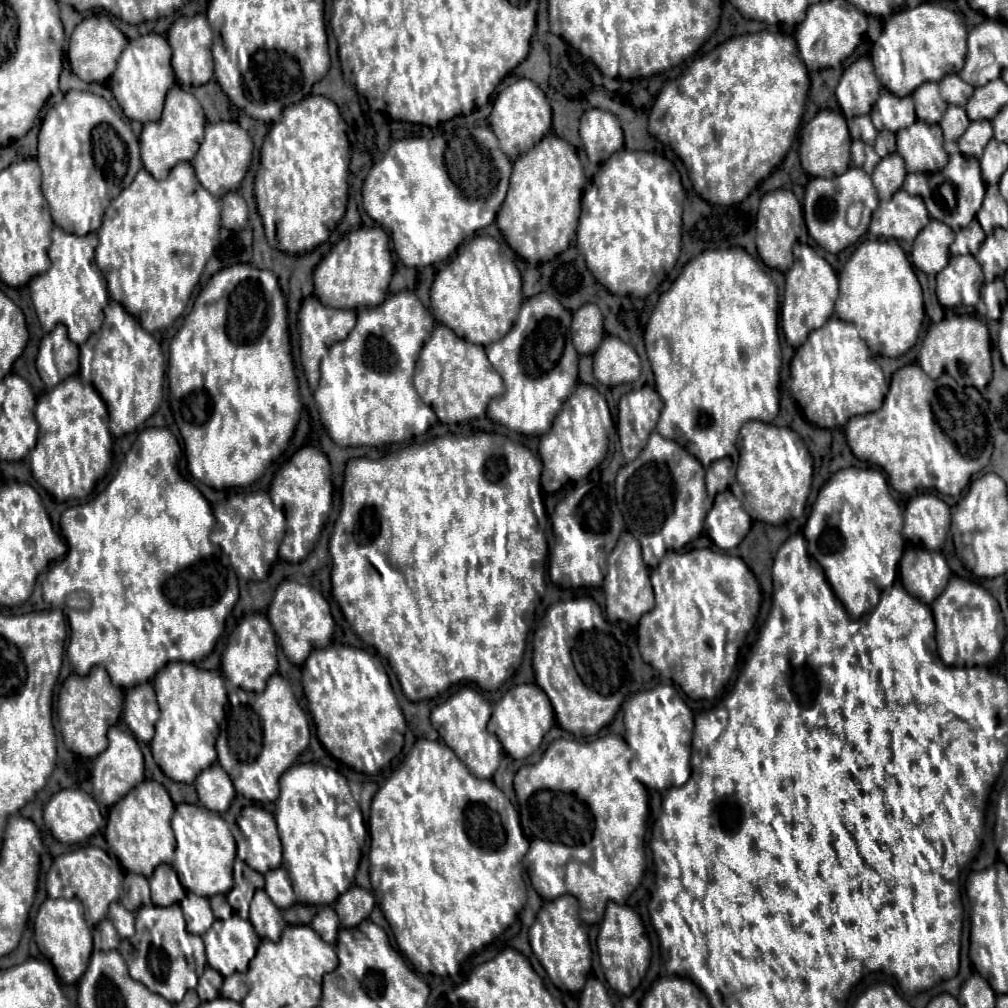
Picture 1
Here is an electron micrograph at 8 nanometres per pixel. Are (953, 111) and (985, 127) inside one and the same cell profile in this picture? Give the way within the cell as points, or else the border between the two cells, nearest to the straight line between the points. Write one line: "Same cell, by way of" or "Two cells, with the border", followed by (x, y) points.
Two cells, with the border (955, 144), (958, 142), (958, 139), (960, 139), (960, 137), (962, 137), (962, 135), (968, 130), (971, 121)

